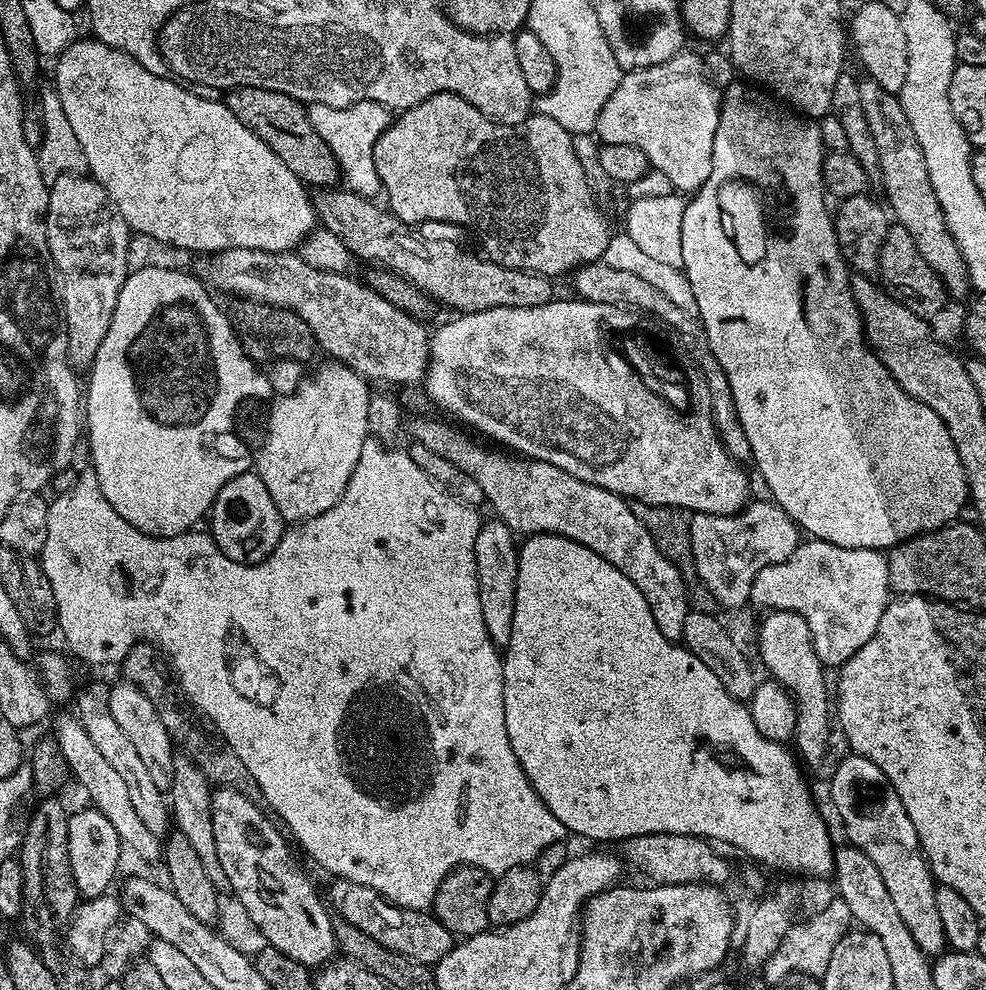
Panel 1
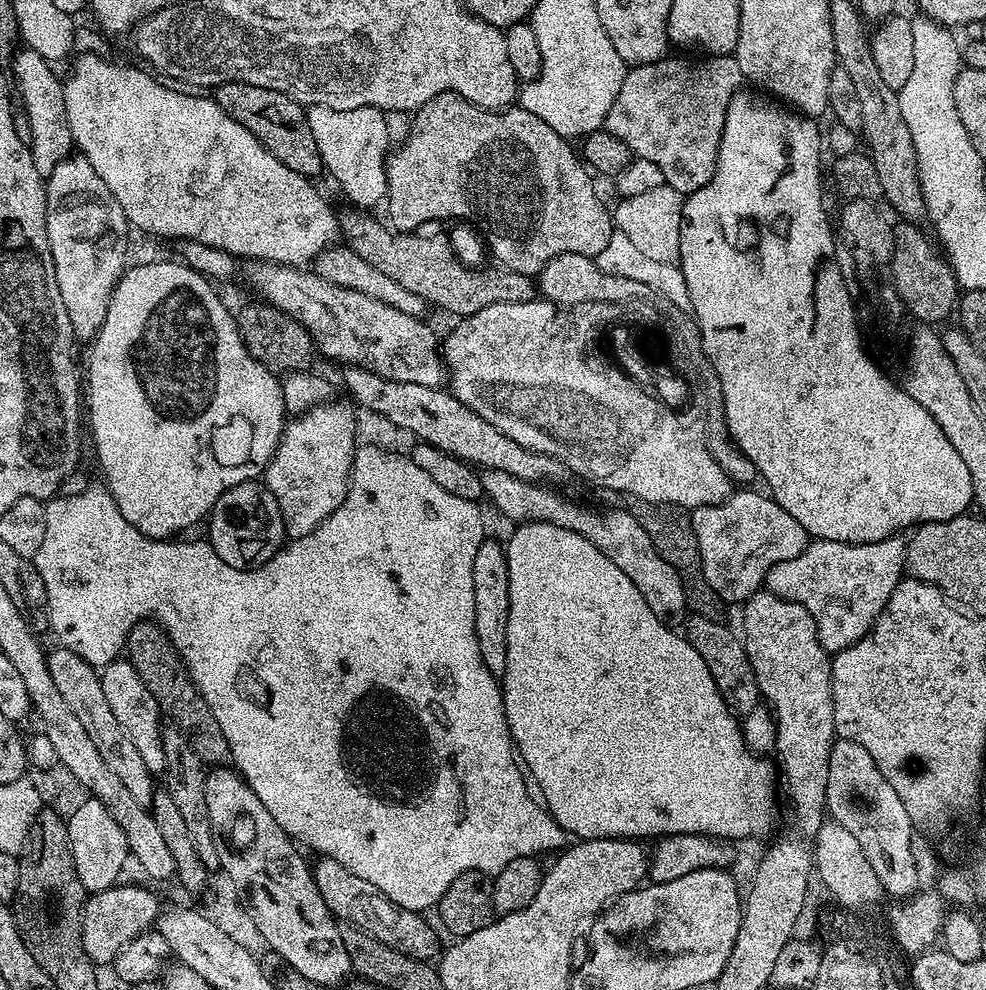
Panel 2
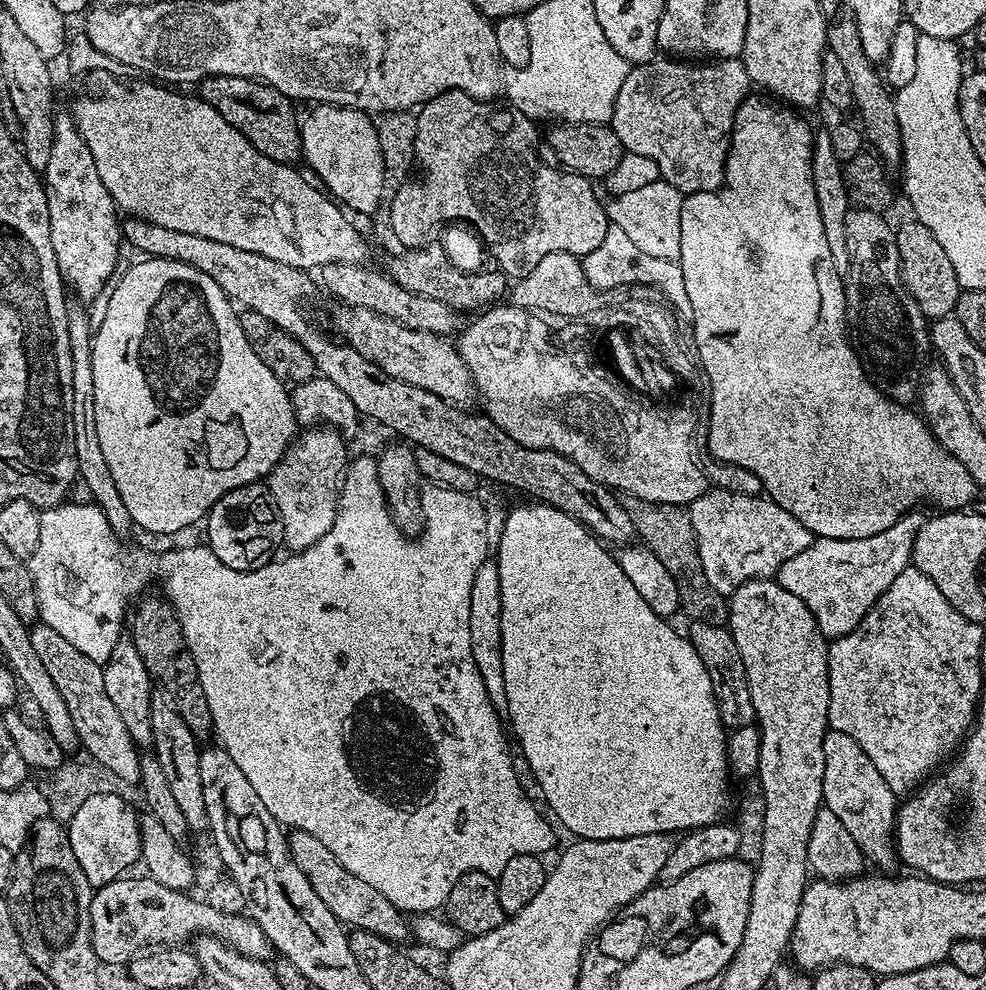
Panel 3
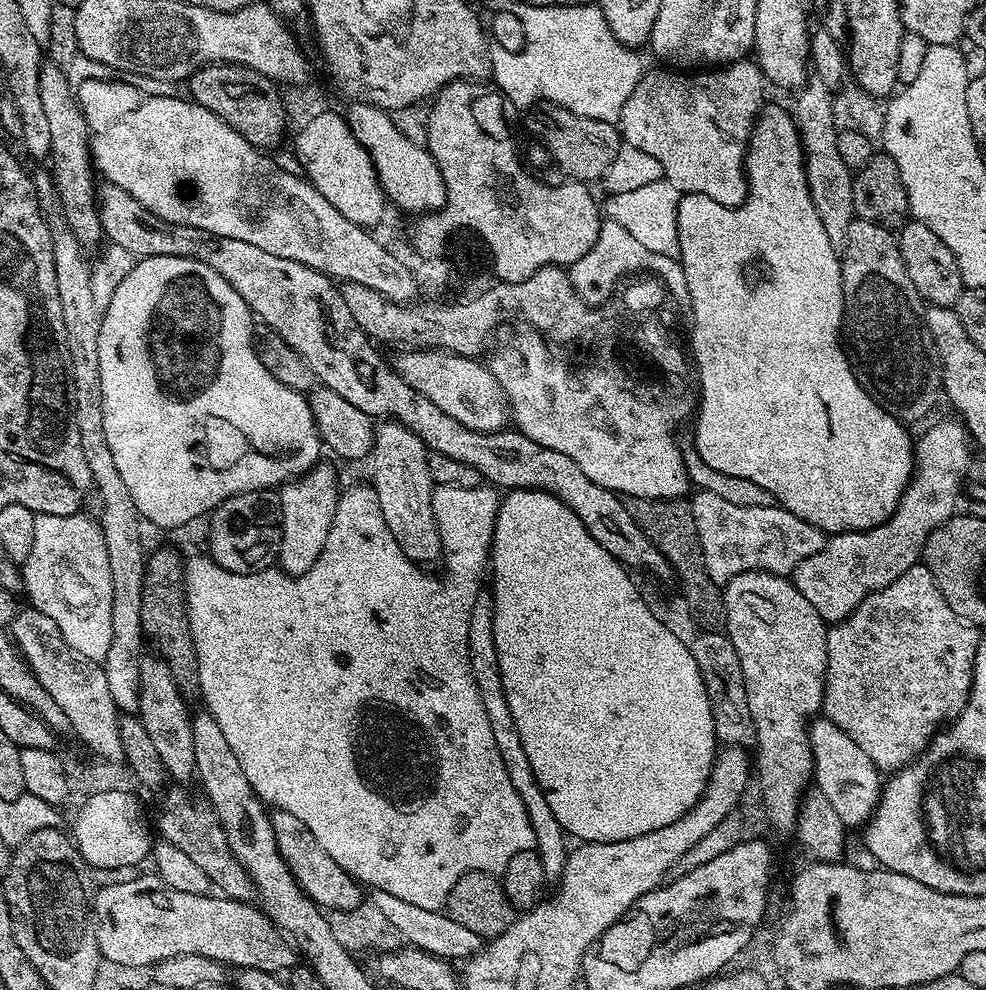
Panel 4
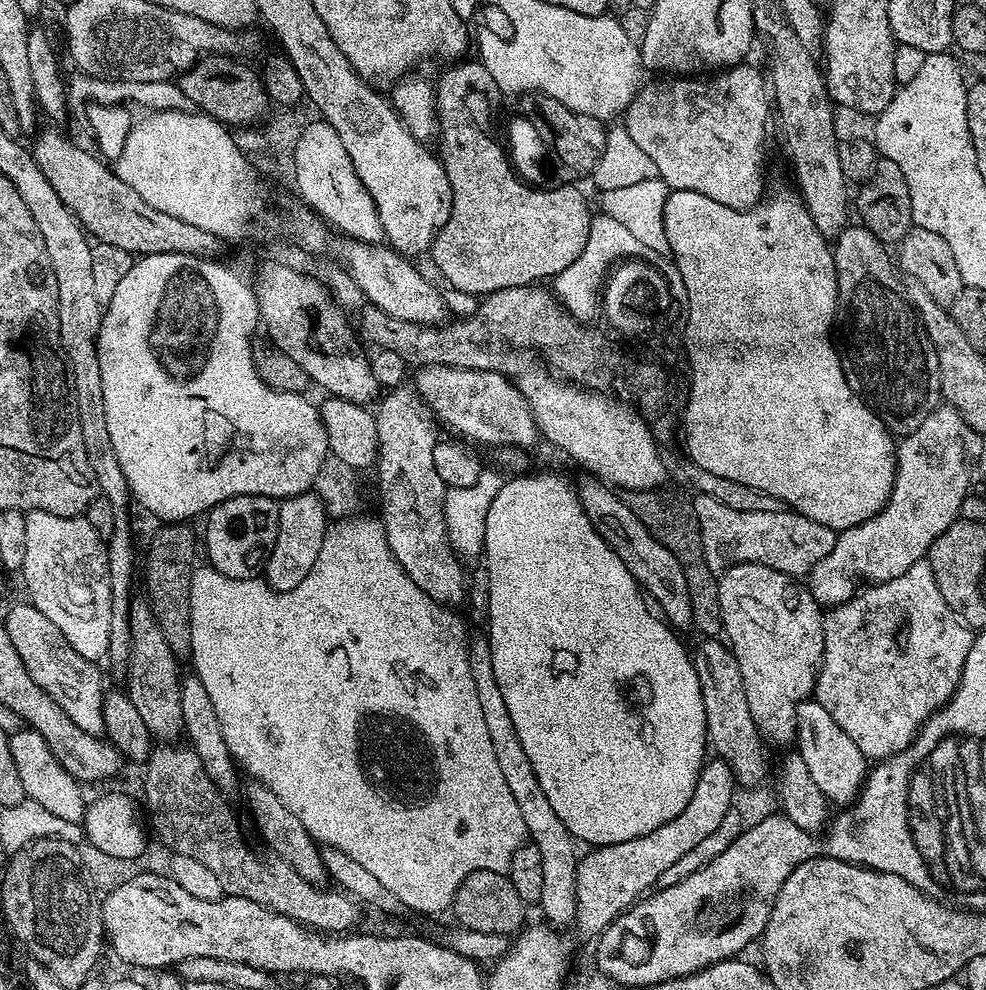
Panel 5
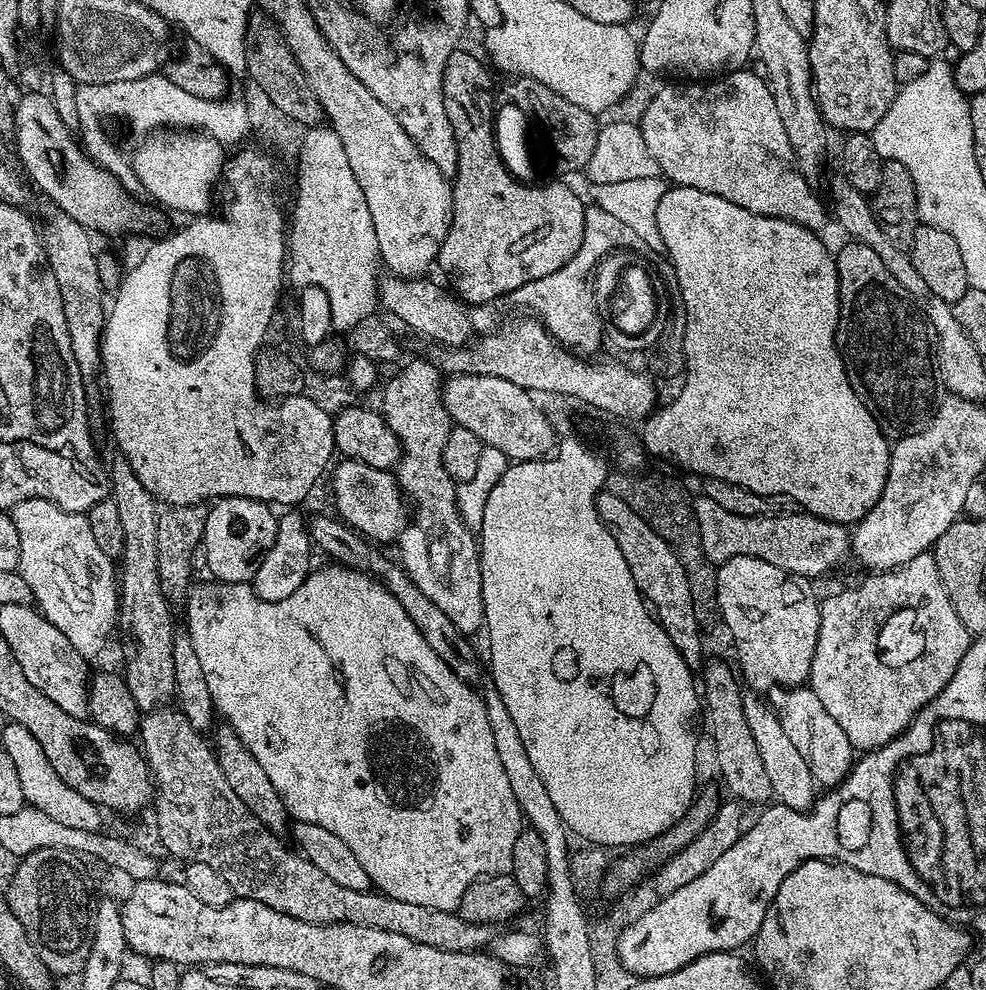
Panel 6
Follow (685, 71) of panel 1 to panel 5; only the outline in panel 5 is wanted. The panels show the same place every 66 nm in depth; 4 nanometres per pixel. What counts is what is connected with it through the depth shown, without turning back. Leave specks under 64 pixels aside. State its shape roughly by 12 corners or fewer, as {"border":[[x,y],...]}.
{"border":[[741,62],[656,78],[630,138],[669,189],[765,195],[772,102]]}

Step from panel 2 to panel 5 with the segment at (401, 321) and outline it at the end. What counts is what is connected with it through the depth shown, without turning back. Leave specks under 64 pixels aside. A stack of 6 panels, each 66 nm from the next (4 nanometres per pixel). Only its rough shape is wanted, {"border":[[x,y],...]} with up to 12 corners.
{"border":[[429,364],[414,387],[465,441],[528,450],[536,420],[503,371]]}

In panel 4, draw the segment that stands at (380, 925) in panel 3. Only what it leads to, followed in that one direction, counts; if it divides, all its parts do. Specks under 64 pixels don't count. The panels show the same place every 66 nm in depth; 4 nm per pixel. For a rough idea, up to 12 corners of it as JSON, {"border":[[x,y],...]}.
{"border":[[294,814],[270,817],[297,886],[329,913],[353,911],[361,885]]}

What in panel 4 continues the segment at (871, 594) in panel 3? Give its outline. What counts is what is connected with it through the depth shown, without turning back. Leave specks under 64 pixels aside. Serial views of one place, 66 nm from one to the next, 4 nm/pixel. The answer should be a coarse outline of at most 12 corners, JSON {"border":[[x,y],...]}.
{"border":[[932,424],[886,522],[837,532],[791,573],[829,625],[957,515],[967,428]]}

